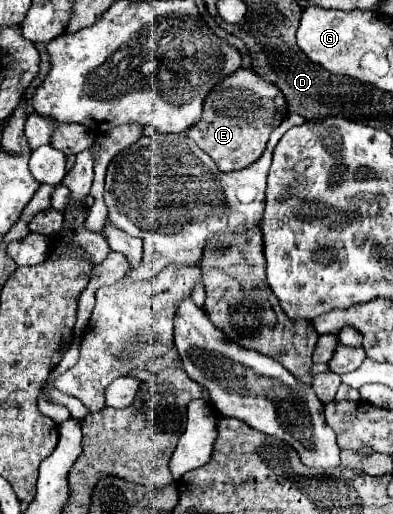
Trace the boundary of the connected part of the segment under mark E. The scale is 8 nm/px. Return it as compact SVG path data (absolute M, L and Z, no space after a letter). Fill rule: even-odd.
M242 68L220 82L220 86L208 94L202 120L190 128L188 138L194 140L198 148L204 150L222 172L240 170L262 156L270 132L286 116L286 98L282 92L278 92L278 88L274 88L274 84L268 80L262 80L254 70Z

